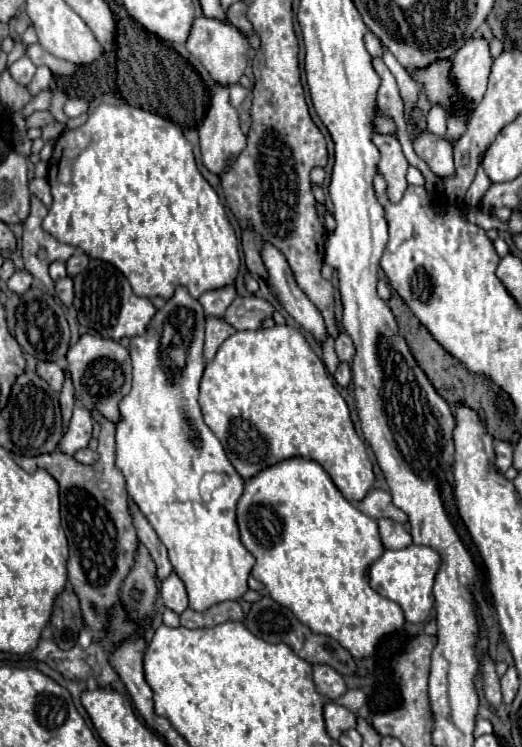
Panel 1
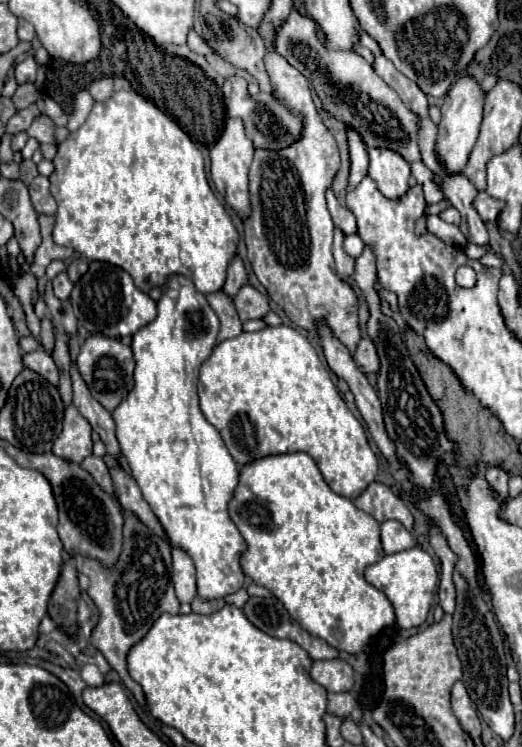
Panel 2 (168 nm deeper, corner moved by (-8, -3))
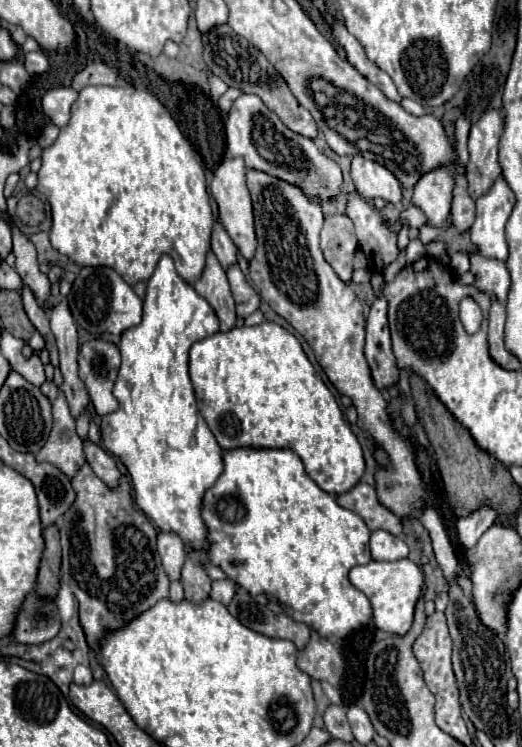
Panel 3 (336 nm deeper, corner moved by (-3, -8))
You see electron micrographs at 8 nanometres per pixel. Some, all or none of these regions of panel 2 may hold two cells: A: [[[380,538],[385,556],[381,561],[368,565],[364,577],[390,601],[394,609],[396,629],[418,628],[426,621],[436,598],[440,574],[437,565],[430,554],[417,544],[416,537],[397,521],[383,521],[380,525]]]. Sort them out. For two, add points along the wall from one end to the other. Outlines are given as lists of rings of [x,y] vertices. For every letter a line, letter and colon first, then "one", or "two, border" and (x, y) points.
A: two, border (417, 545), (401, 550), (385, 555)

